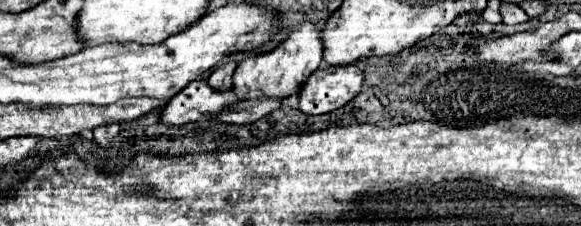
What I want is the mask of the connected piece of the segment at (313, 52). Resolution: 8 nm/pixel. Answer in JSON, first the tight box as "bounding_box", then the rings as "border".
{"bounding_box":[233,20,323,100],"border":[[[305,20],[297,24],[287,40],[279,42],[277,48],[265,54],[249,54],[247,60],[239,62],[233,74],[233,88],[239,96],[239,100],[249,100],[249,98],[261,98],[261,96],[271,96],[271,98],[287,98],[293,94],[299,94],[299,88],[303,82],[313,74],[315,68],[319,68],[323,58],[323,42],[321,42],[321,28]]]}

